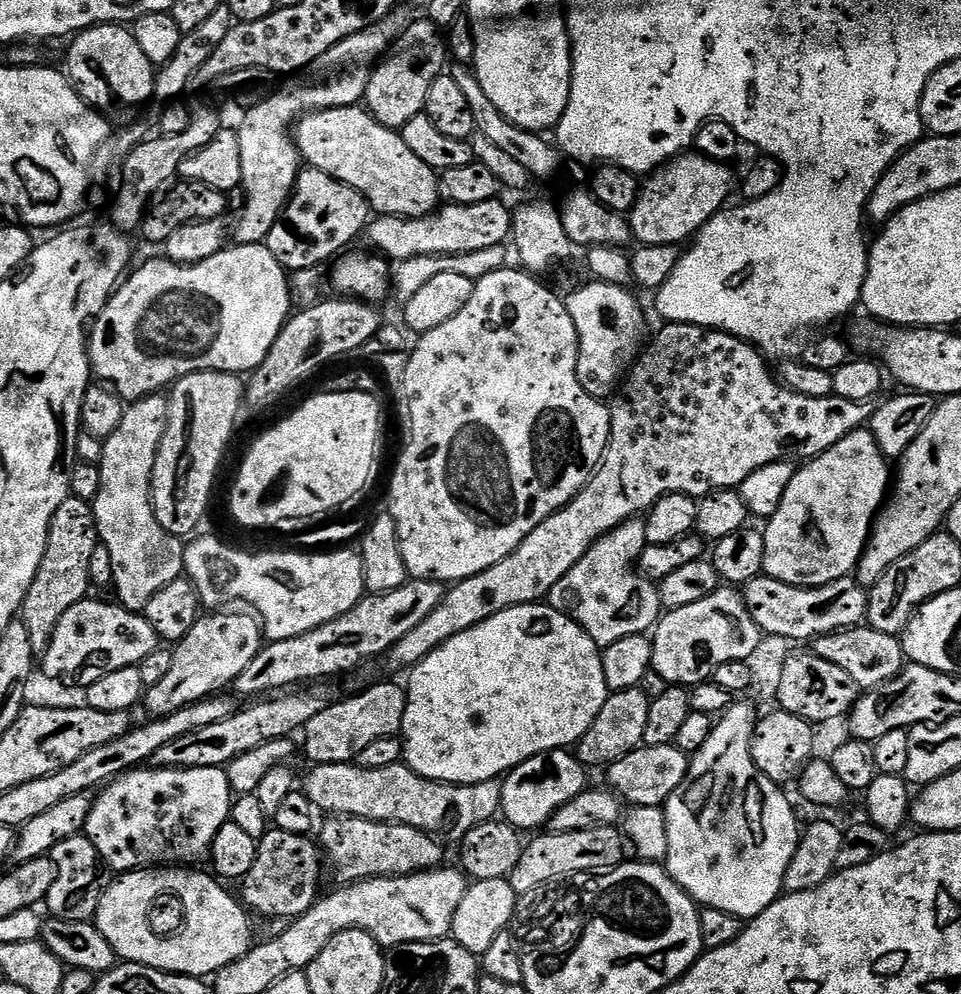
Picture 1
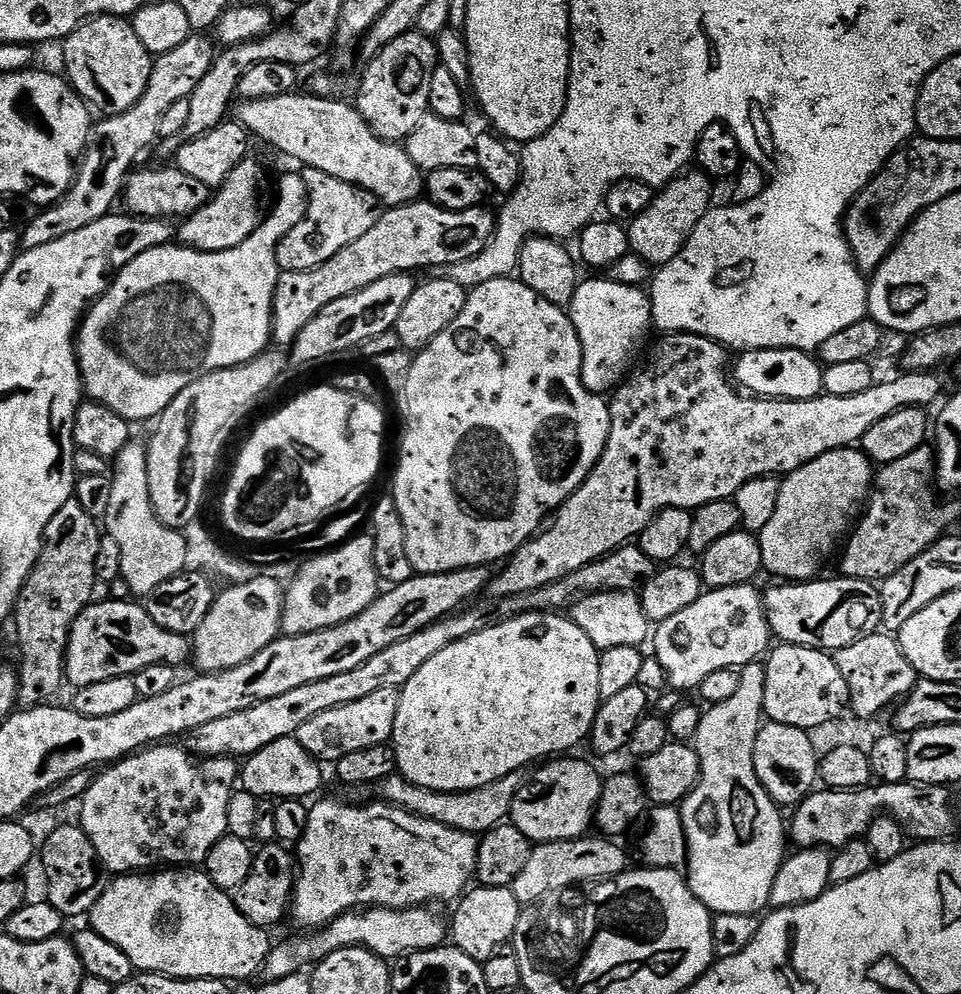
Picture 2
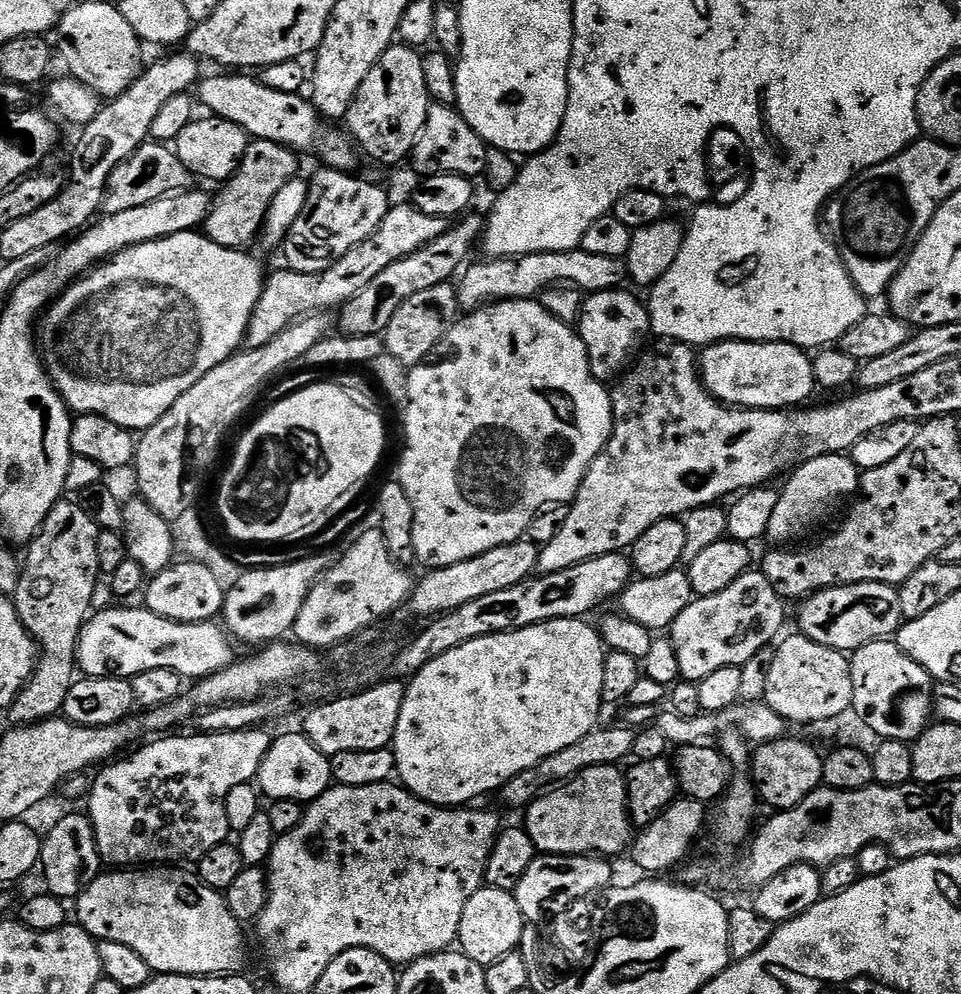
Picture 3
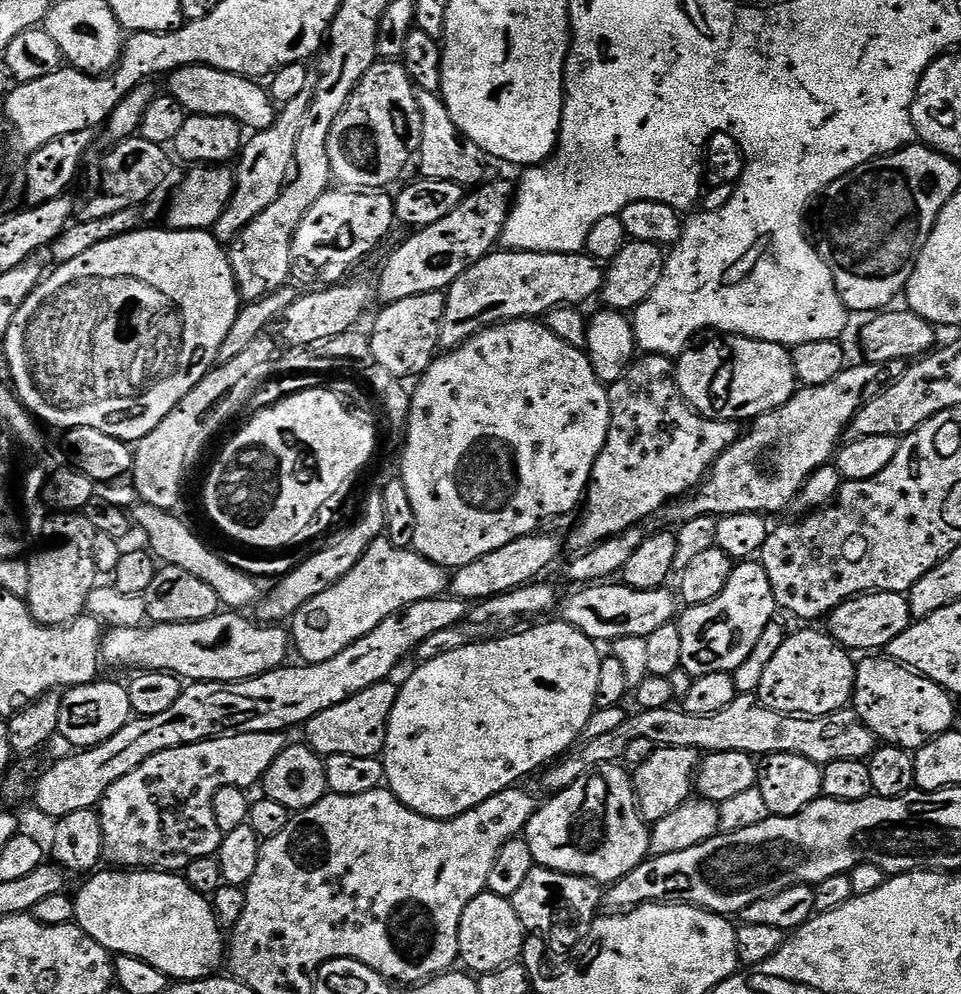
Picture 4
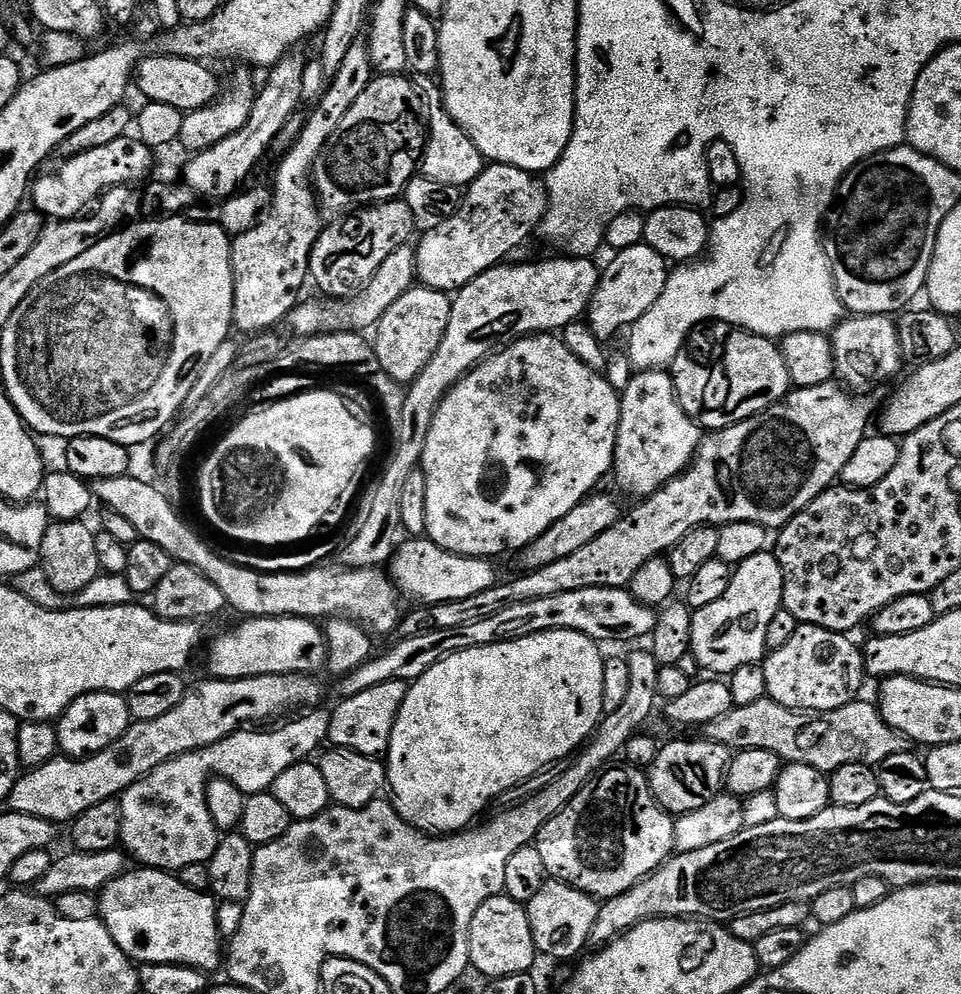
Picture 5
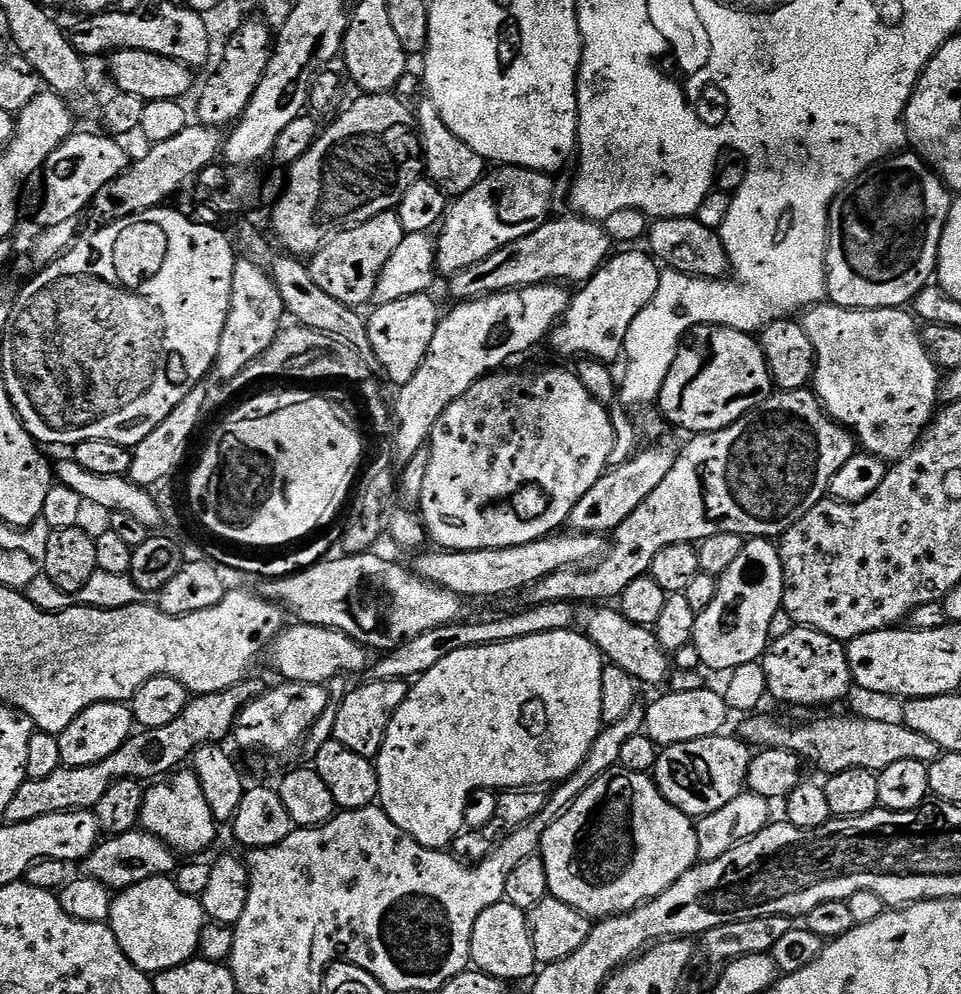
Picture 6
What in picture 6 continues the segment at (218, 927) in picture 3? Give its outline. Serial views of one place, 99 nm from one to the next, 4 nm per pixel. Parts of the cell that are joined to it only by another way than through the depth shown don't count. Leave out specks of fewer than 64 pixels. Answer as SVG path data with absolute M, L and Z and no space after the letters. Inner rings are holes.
M171 875L146 878L144 882L117 891L112 902L110 927L118 938L118 946L124 951L126 958L134 962L134 966L149 974L165 972L193 959L197 955L205 923L204 908L199 899L189 892L183 892Z

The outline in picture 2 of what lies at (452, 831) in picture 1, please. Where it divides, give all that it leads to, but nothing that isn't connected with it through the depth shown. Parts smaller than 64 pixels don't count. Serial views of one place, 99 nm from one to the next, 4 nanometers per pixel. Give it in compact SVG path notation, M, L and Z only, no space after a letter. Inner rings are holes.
M523 771L511 772L486 786L478 786L478 790L466 790L465 792L439 792L438 790L426 790L414 782L405 780L399 774L387 776L378 784L381 801L397 804L408 812L414 812L427 820L442 822L444 826L483 834L494 826L505 823L512 815L512 803L516 792L524 785L526 776Z

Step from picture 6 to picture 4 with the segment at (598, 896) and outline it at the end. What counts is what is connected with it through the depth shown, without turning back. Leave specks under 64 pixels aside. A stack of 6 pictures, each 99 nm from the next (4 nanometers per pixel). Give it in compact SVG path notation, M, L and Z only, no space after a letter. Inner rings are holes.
M602 764L574 786L549 795L537 807L526 839L537 865L571 876L585 876L601 886L618 883L652 852L649 821L640 813L636 786L627 767Z

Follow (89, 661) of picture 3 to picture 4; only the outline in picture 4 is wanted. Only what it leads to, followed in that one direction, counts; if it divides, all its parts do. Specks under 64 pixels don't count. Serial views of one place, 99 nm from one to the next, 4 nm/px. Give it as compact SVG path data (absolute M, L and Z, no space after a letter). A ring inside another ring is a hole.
M221 610L216 615L185 624L158 624L138 628L113 627L112 633L105 635L102 640L102 656L105 661L117 664L120 668L136 668L132 670L151 670L153 672L173 672L185 682L201 680L221 680L224 684L232 684L236 680L250 680L281 667L288 656L288 648L293 647L294 640L289 629L277 626L272 622L257 622L247 620L247 615L236 610Z

